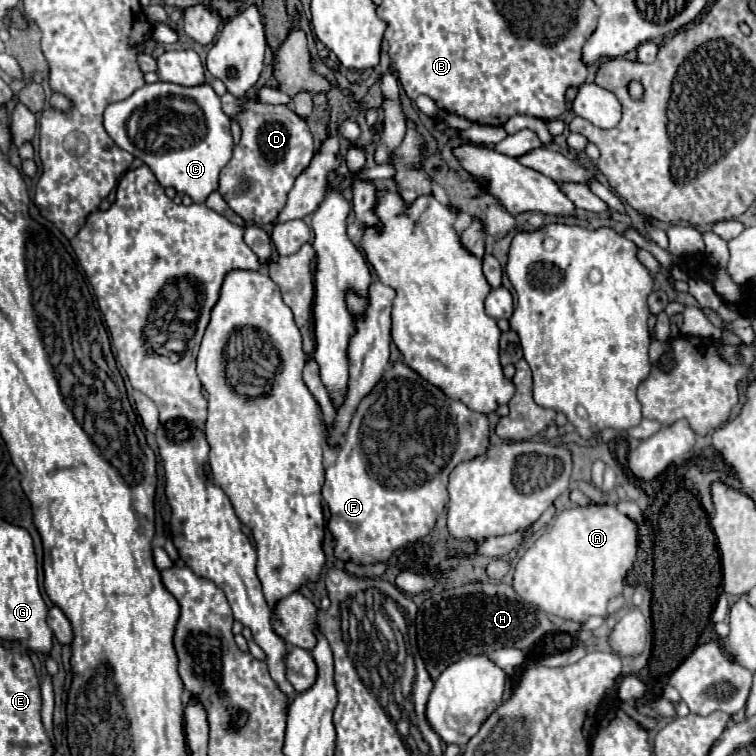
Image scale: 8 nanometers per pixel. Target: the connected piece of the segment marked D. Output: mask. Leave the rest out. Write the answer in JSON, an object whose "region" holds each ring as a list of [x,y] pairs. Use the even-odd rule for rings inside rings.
{"region":[[[229,92],[221,96],[221,104],[223,112],[241,126],[241,142],[235,146],[233,158],[221,170],[219,194],[247,224],[263,228],[273,224],[283,212],[295,178],[313,158],[315,144],[311,130],[289,104],[265,104],[257,96],[237,98]]]}

